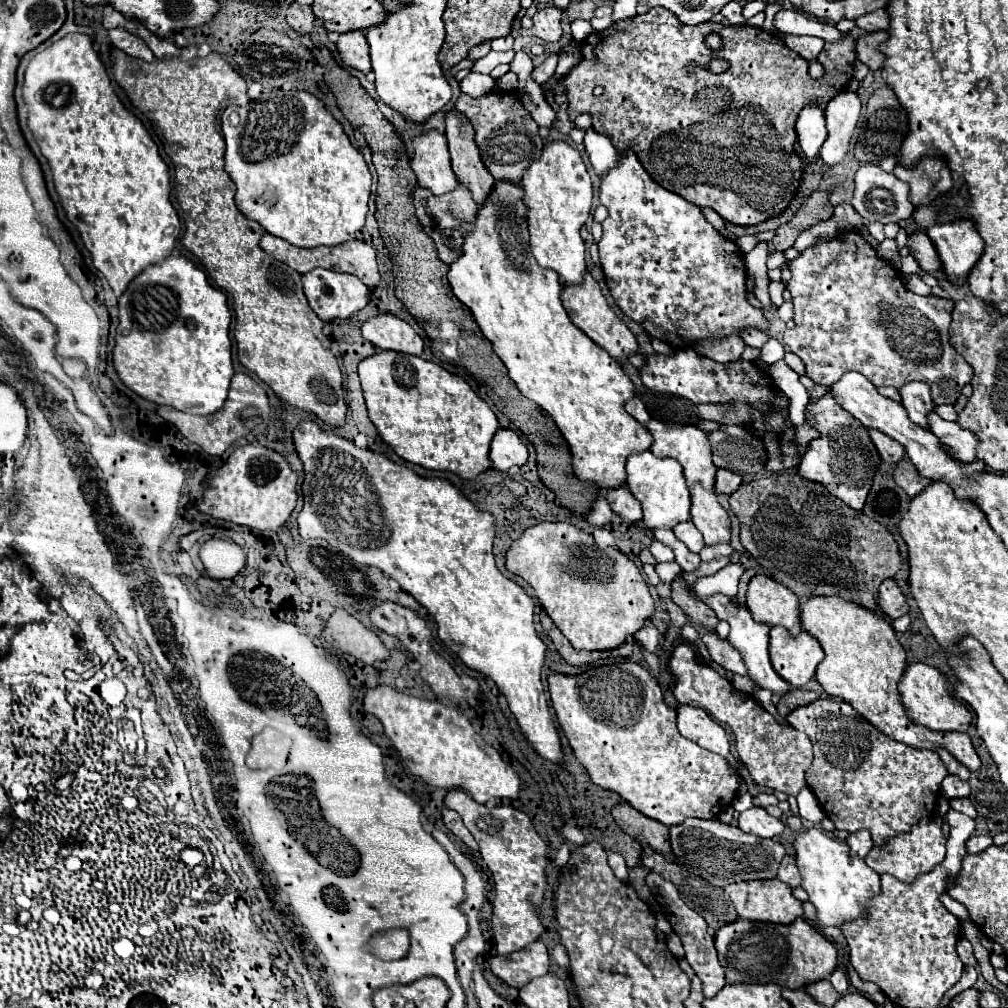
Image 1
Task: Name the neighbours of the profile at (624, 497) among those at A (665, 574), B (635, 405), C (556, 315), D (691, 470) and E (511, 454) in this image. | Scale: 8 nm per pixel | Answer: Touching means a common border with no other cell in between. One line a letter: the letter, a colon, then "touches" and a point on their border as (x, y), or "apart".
A: apart
B: apart
C: touches (615, 488)
D: apart
E: apart

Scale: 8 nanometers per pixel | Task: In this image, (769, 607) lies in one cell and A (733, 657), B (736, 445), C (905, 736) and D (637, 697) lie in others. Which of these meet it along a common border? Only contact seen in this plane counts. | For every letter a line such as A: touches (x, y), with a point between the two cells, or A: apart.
A: apart
B: apart
C: touches (799, 615)
D: apart

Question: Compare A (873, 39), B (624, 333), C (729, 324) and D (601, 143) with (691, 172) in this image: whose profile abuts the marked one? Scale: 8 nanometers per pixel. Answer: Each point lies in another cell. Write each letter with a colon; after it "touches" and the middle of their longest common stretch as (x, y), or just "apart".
A: touches (855, 49)
B: apart
C: touches (656, 181)
D: touches (607, 136)

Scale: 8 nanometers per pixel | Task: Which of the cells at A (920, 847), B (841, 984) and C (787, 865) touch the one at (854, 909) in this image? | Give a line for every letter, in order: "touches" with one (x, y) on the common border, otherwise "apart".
A: touches (871, 867)
B: apart
C: touches (798, 870)

